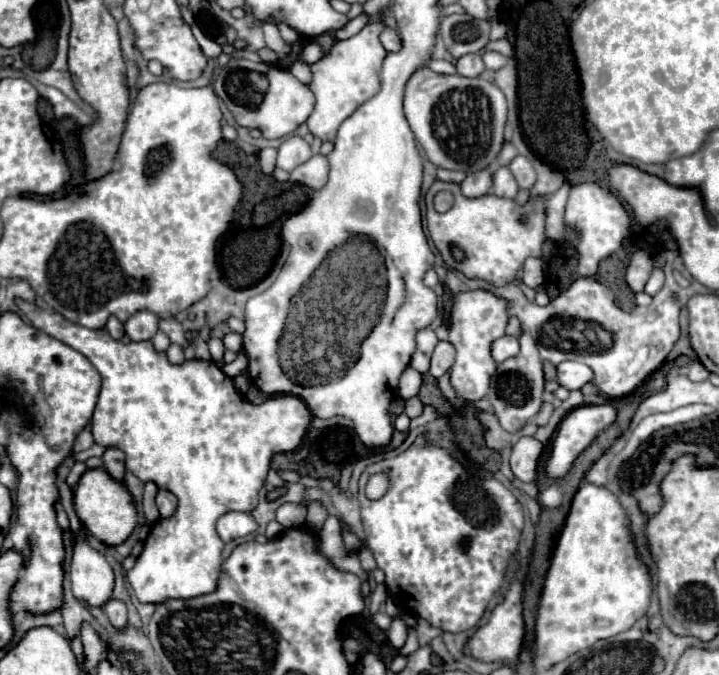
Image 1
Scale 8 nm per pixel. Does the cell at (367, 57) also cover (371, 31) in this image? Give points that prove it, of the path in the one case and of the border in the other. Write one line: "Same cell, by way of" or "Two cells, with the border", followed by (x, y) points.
Same cell, by way of (374, 44)

